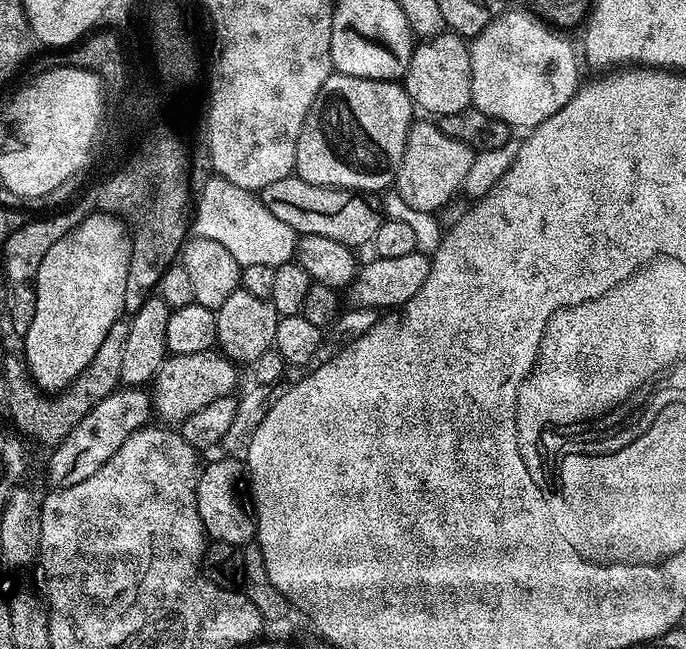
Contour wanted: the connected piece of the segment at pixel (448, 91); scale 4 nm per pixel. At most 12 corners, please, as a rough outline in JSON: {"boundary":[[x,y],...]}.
{"boundary":[[445,30],[412,49],[402,83],[429,117],[472,102],[465,37]]}

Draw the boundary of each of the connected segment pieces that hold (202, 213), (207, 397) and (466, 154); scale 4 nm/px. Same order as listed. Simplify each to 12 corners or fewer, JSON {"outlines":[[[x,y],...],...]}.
{"outlines":[[[213,176],[194,232],[242,266],[277,268],[298,234],[259,195]],[[219,350],[172,354],[150,381],[152,412],[179,426],[231,396],[237,365]],[[413,123],[394,188],[436,214],[474,152],[439,123]]]}

